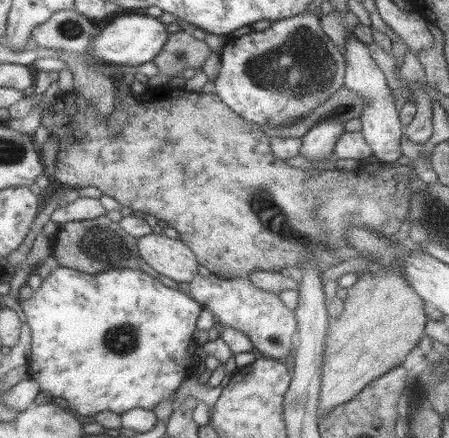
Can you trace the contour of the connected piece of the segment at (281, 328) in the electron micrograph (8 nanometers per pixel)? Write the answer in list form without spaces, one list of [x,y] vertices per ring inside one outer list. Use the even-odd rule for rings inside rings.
[[[213,273],[208,277],[196,274],[184,289],[204,307],[196,320],[200,331],[208,331],[217,323],[233,327],[250,339],[254,349],[274,360],[283,361],[290,355],[292,348],[296,348],[296,333],[299,329],[297,316],[276,292],[264,291],[248,278],[222,279]]]

